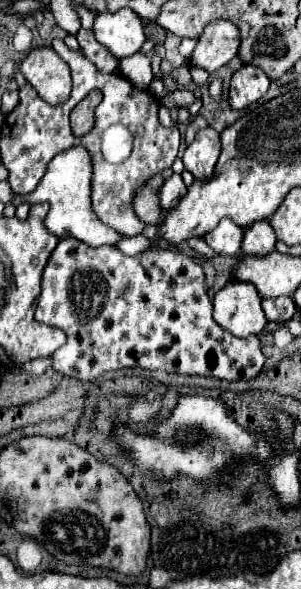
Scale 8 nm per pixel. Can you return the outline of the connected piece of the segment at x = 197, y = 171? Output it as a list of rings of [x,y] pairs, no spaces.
[[[213,127],[199,129],[195,141],[183,153],[185,169],[189,169],[193,173],[193,177],[211,179],[219,153],[221,153],[219,133]]]

